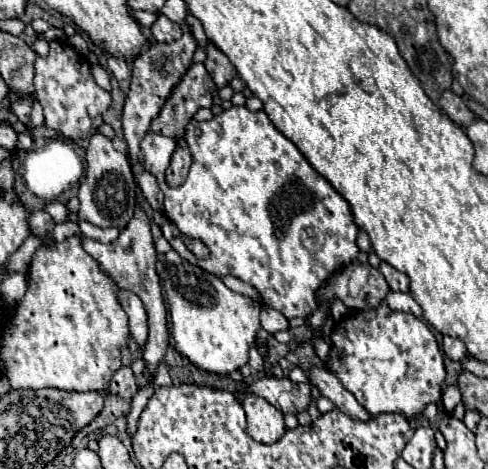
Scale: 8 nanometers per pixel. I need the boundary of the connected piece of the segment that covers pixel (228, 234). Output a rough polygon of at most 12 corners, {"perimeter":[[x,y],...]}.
{"perimeter":[[263,109],[147,133],[165,215],[287,319],[357,259],[347,201]]}

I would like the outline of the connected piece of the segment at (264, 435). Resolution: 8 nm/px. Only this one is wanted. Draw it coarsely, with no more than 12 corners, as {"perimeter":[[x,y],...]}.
{"perimeter":[[253,393],[241,397],[247,433],[259,443],[285,435],[283,413]]}

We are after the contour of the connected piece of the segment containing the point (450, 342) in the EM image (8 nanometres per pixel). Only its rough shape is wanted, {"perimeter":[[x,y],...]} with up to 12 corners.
{"perimeter":[[443,337],[443,351],[453,361],[467,357],[461,339]]}

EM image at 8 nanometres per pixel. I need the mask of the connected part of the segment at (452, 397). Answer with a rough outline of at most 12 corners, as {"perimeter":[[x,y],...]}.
{"perimeter":[[449,385],[443,393],[443,409],[451,415],[461,401],[457,385]]}

